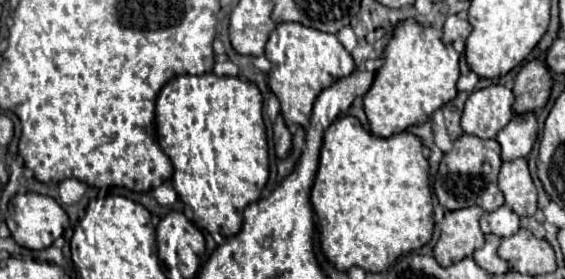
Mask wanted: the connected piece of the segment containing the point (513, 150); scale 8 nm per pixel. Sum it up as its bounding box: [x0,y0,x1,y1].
[495,112,537,162]

